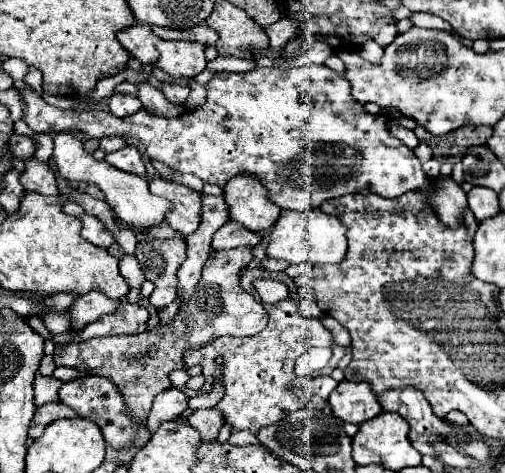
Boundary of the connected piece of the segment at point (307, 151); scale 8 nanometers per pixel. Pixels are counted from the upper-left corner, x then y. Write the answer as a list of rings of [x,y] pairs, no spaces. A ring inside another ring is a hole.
[[[305,65],[305,67],[293,67],[293,69],[279,69],[279,67],[255,67],[247,73],[215,73],[211,77],[211,81],[205,85],[207,89],[207,101],[205,105],[193,109],[193,111],[187,111],[187,113],[181,113],[179,117],[173,117],[173,119],[165,119],[165,117],[157,117],[157,115],[151,115],[147,113],[145,109],[137,111],[135,115],[129,115],[125,119],[119,119],[119,117],[113,117],[111,113],[105,113],[105,111],[99,111],[99,109],[85,109],[85,111],[71,111],[71,109],[57,109],[57,107],[51,107],[49,103],[43,101],[43,97],[35,91],[29,91],[29,89],[23,89],[23,95],[25,95],[25,123],[35,131],[35,133],[59,133],[59,131],[83,131],[87,133],[87,137],[107,137],[107,135],[125,135],[125,137],[137,137],[145,147],[147,147],[147,157],[151,159],[157,159],[161,163],[165,163],[167,167],[179,171],[179,173],[193,173],[197,175],[203,183],[211,183],[211,185],[219,185],[219,187],[225,187],[225,183],[235,177],[235,175],[255,175],[261,179],[261,183],[265,185],[265,189],[269,189],[269,199],[279,205],[281,209],[295,209],[295,211],[305,211],[309,207],[319,207],[323,201],[329,201],[329,199],[335,199],[335,197],[343,197],[343,195],[351,195],[351,193],[363,193],[363,195],[369,195],[369,193],[377,193],[381,197],[401,197],[403,193],[407,191],[413,191],[413,189],[429,189],[429,187],[435,187],[435,193],[429,197],[429,205],[433,205],[435,213],[441,217],[441,223],[445,223],[445,227],[449,229],[455,229],[457,225],[461,225],[461,219],[463,219],[463,209],[467,207],[467,195],[465,191],[461,189],[459,183],[455,183],[451,177],[445,179],[445,177],[439,177],[437,181],[435,179],[429,179],[423,169],[421,169],[421,161],[413,155],[411,149],[407,149],[399,139],[391,137],[389,133],[389,117],[383,115],[383,113],[367,113],[365,107],[359,103],[359,101],[353,101],[353,95],[351,95],[351,85],[347,79],[343,79],[339,73],[335,73],[333,69],[325,67],[325,65]]]

